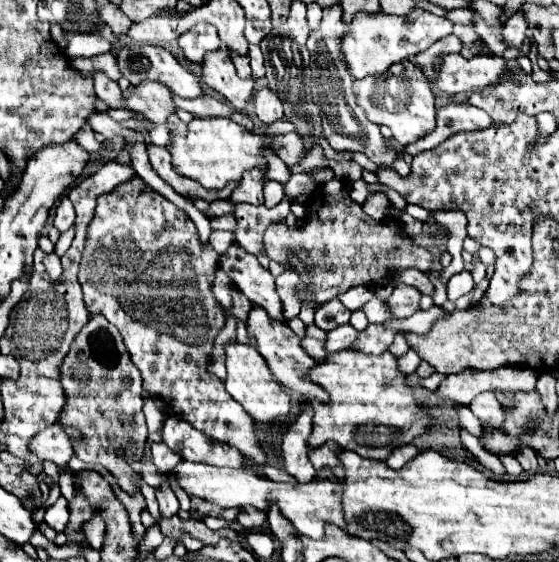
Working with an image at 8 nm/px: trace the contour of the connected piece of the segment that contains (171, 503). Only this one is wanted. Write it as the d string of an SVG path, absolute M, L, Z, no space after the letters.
M167 483L157 491L157 501L159 501L161 515L165 515L165 517L171 517L179 511L179 501L177 501L173 489Z

